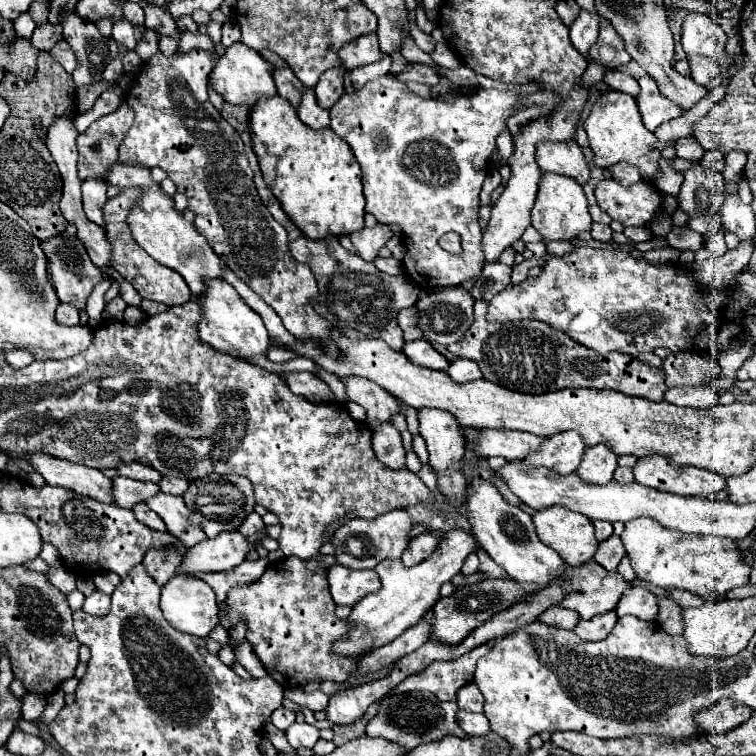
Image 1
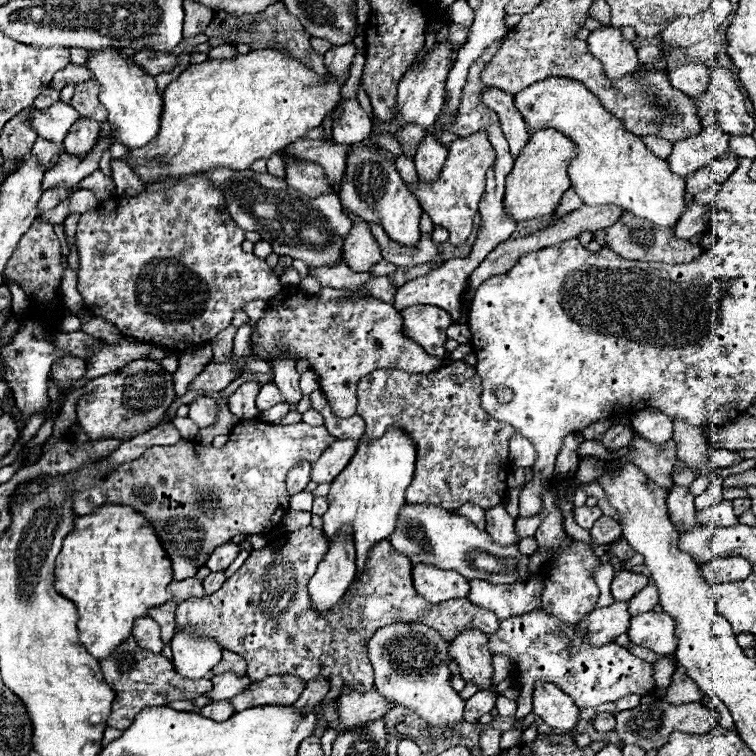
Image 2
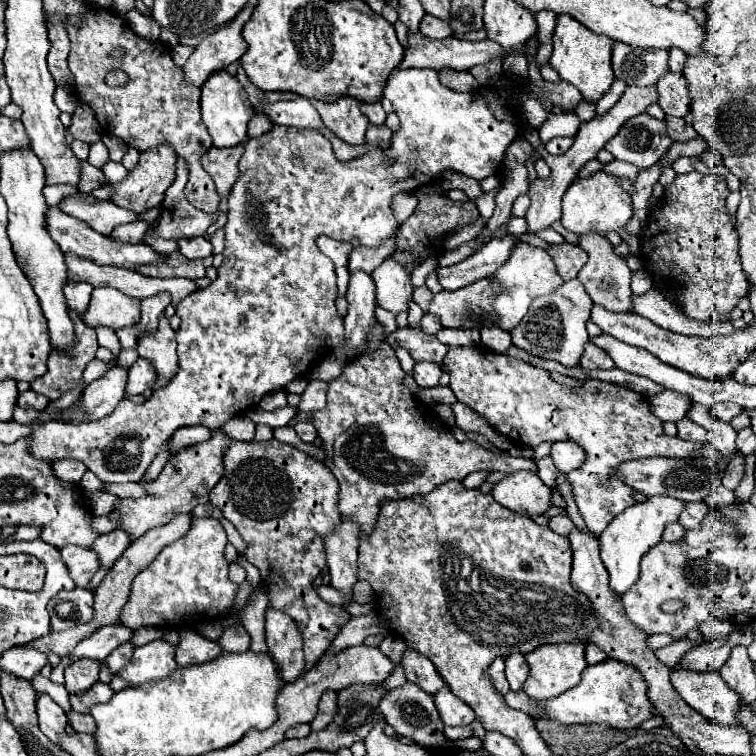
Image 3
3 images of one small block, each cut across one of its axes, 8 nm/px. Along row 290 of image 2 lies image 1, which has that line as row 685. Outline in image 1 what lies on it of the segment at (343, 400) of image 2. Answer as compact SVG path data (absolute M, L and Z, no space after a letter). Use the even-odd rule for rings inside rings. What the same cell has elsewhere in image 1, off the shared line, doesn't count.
M290 556L290 558L282 558L282 560L278 560L278 562L268 564L266 572L262 574L262 578L260 578L258 582L252 582L250 586L234 586L234 590L230 590L230 594L228 594L228 598L226 598L226 606L218 612L218 614L220 614L220 622L218 622L218 624L220 624L222 628L226 628L226 626L236 626L240 620L244 620L244 622L246 622L246 628L248 628L246 638L248 638L248 642L252 644L254 654L258 656L258 660L260 660L260 662L262 662L262 666L266 668L268 676L270 676L270 678L274 678L282 688L286 688L286 690L288 690L288 688L302 688L304 684L308 684L308 682L312 682L312 680L334 680L334 682L346 682L350 676L356 676L356 674L358 674L358 662L362 660L362 656L358 656L358 658L350 658L350 656L338 656L338 654L334 654L334 652L332 652L332 644L334 644L334 640L344 638L344 636L350 632L350 618L340 620L340 618L334 614L334 610L336 610L336 604L334 604L334 600L332 600L332 596L330 596L330 592L328 592L326 566L322 566L322 564L318 562L318 558L302 560L302 558L294 558L294 556Z

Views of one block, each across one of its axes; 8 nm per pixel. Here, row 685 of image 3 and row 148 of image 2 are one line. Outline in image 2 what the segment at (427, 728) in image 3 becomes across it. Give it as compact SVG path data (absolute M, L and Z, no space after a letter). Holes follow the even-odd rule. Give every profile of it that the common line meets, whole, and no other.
M414 126L402 128L402 132L398 132L396 140L404 146L404 156L410 156L410 158L414 156L414 148L418 148L424 134L426 134L426 128L414 128Z

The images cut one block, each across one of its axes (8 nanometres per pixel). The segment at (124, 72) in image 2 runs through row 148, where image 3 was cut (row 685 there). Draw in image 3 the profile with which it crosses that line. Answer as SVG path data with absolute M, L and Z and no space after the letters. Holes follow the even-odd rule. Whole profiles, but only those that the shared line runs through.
M154 640L146 646L134 650L132 662L122 670L122 678L130 682L130 686L146 684L152 680L168 678L176 668L176 646L168 644L166 640Z

